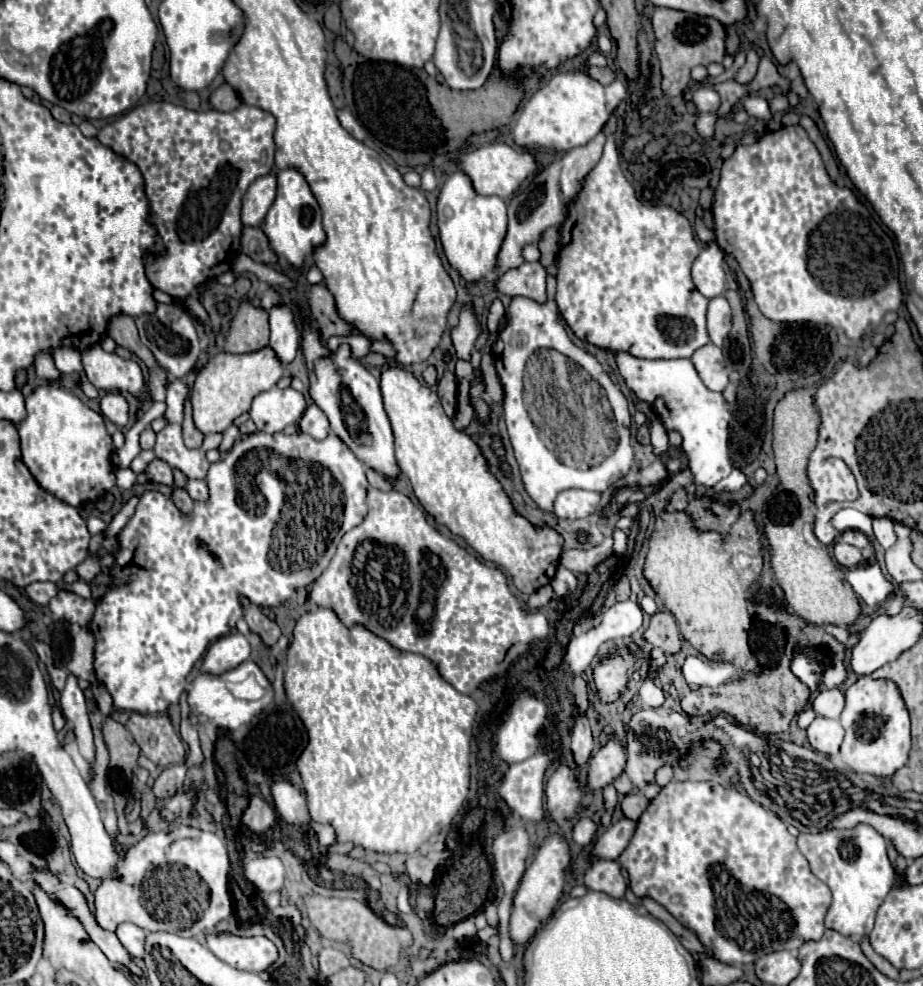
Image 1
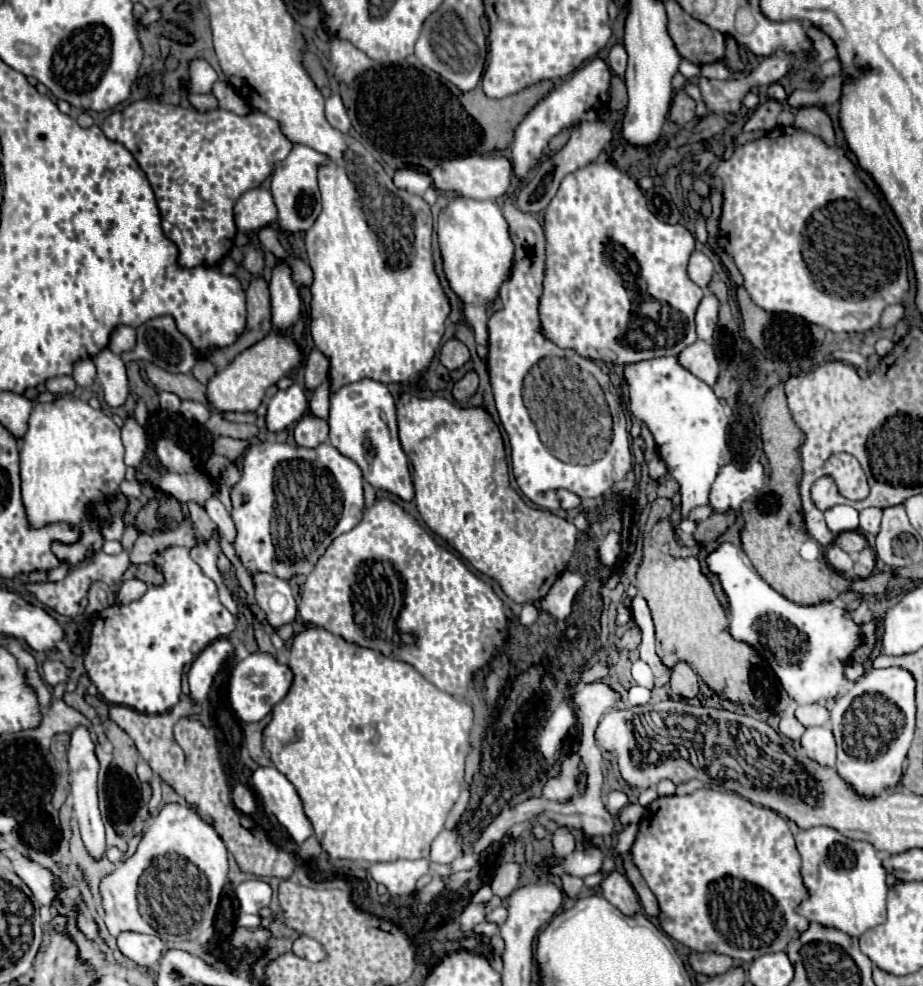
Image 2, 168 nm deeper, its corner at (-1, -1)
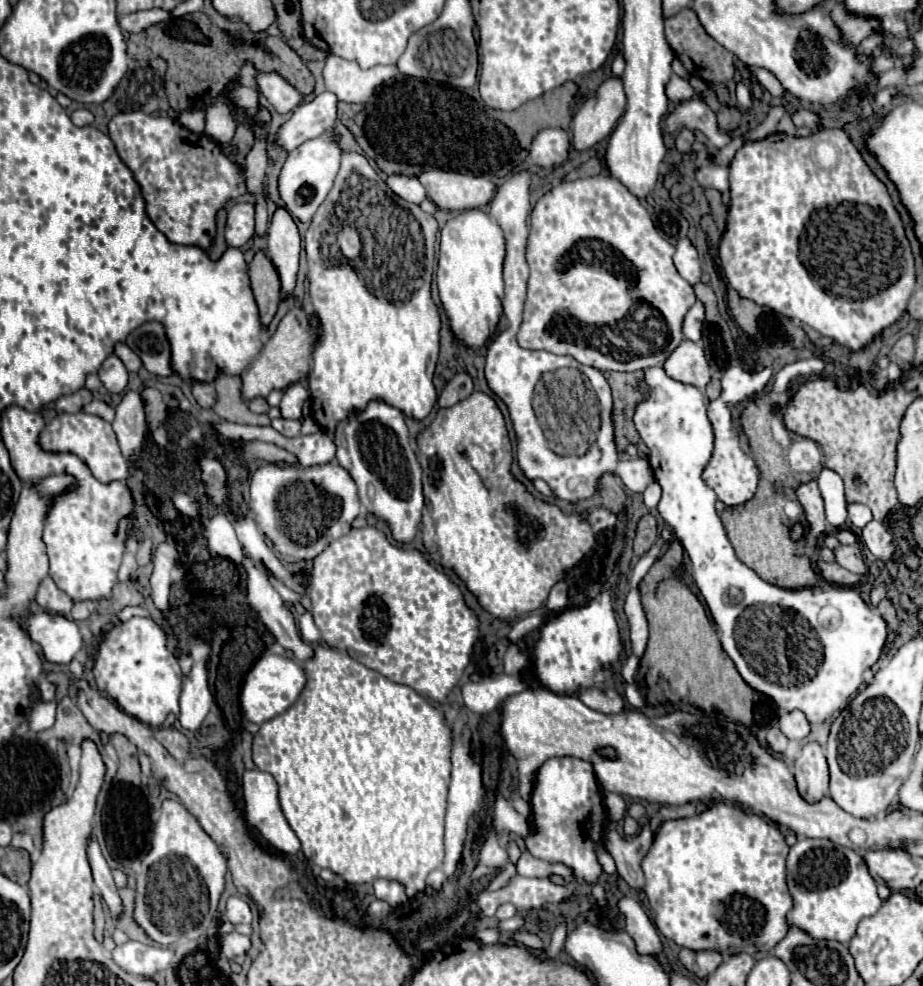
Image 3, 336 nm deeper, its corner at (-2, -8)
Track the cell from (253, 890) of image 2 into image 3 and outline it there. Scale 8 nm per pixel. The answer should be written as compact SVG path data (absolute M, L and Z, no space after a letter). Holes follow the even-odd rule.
M229 897L227 901L227 911L225 911L227 919L231 923L251 923L253 919L253 913L251 913L251 907L247 901L243 901L241 897Z

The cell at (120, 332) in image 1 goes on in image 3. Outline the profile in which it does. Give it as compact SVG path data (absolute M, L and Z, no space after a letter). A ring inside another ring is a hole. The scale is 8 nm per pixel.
M227 375L227 391L217 397L217 405L213 405L215 413L225 421L245 423L245 425L269 425L267 415L253 413L247 403L241 399L241 379Z

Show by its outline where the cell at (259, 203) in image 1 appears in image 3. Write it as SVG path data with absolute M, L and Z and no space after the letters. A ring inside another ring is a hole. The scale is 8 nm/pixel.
M235 203L227 211L225 241L229 247L243 247L255 235L255 207L251 203Z

